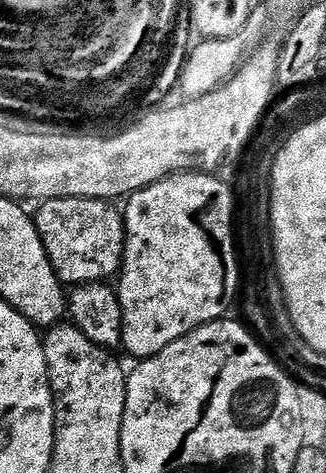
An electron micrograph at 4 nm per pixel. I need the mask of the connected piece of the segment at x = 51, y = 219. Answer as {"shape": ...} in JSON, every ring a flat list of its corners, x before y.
{"shape":[[53,198,38,205,39,213,33,216,35,228,60,284,84,286,107,282,122,269,127,232,123,228,124,213,115,207,114,203,89,198]]}

